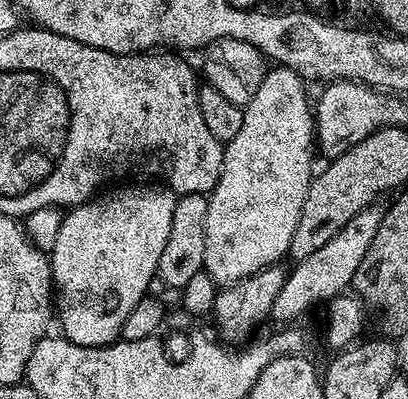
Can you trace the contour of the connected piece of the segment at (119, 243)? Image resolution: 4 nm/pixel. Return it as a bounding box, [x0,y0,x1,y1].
[49,186,177,348]

